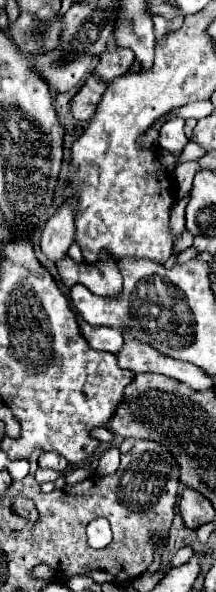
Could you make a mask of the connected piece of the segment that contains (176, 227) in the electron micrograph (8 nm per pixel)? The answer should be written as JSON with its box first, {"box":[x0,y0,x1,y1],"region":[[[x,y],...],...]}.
{"box":[171,199,187,239],"region":[[[181,199],[181,201],[177,201],[171,207],[171,231],[173,231],[173,239],[177,239],[181,235],[181,231],[185,229],[185,205],[187,205],[187,199]]]}

